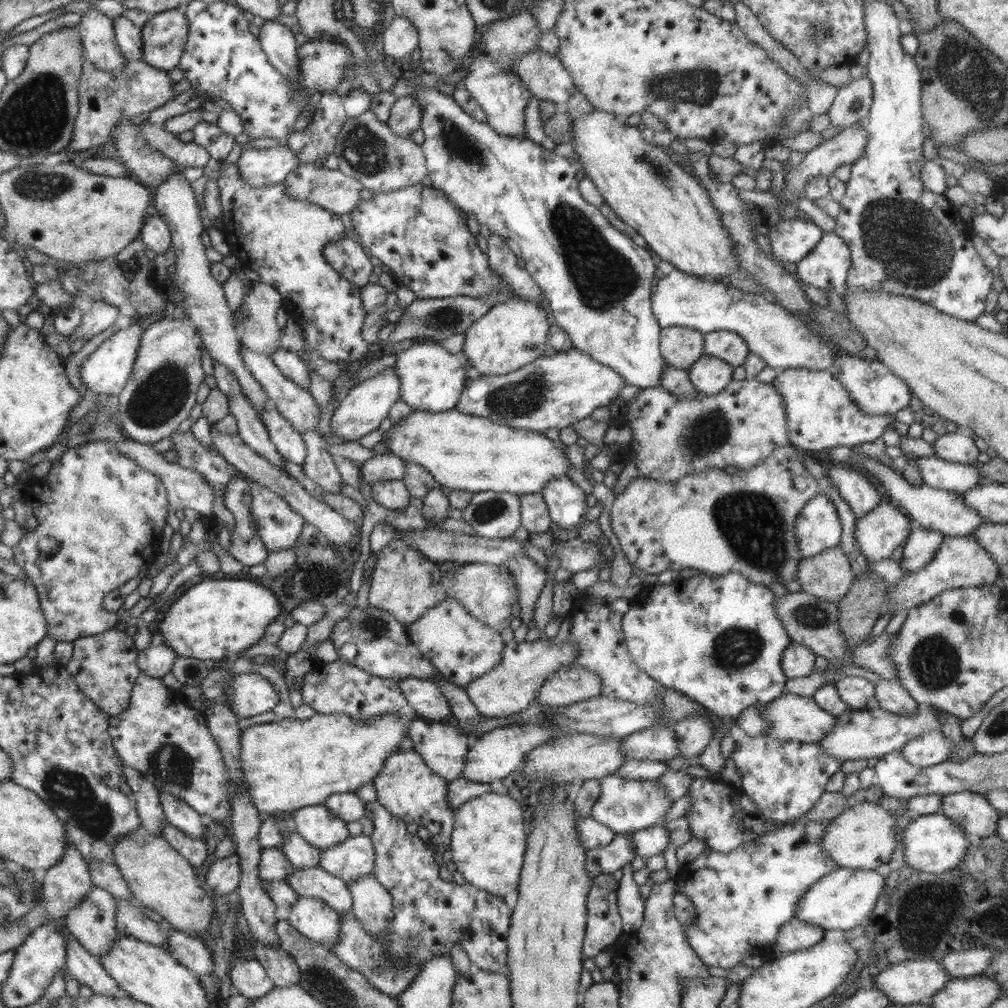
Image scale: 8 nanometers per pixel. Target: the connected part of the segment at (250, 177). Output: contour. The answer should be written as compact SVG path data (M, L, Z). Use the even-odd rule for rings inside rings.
M282 143L276 148L260 148L260 150L244 150L238 163L242 179L254 187L273 185L283 182L300 166L298 156Z

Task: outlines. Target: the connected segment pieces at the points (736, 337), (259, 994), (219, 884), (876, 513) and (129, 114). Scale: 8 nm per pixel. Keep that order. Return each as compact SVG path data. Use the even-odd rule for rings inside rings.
M719 330L704 336L704 354L721 358L733 367L743 366L750 352L742 335L734 331Z
M234 955L232 960L230 977L237 993L254 1000L266 997L275 988L273 981L256 959L238 961Z
M233 853L226 858L218 859L210 866L205 877L204 889L210 897L231 894L236 891L242 878L240 857Z
M883 500L866 517L857 520L856 541L869 561L891 557L906 542L913 520L895 504Z
M126 59L126 67L120 73L102 71L85 64L79 84L84 86L84 96L80 98L79 109L74 121L74 132L67 143L69 152L87 151L88 149L105 145L111 138L112 128L122 120L130 118L137 121L152 110L160 108L166 102L174 99L174 85L167 70L155 68L146 61Z

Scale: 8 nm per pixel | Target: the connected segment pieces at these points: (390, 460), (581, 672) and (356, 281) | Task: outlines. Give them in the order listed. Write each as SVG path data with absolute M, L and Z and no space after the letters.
M394 453L376 454L360 465L360 480L370 486L378 480L402 480L405 465L404 459Z
M573 663L550 674L542 688L538 690L536 704L550 706L569 706L599 697L602 694L602 679L600 675Z
M345 236L326 244L324 259L355 286L362 288L369 284L374 265L368 252L355 238Z

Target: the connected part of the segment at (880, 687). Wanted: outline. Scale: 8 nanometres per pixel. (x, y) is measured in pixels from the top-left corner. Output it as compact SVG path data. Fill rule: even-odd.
M880 680L874 690L874 697L882 710L902 716L912 716L920 708L916 699L910 696L900 682L894 680Z

